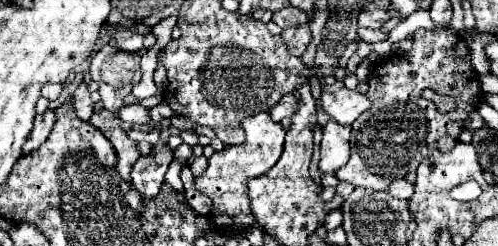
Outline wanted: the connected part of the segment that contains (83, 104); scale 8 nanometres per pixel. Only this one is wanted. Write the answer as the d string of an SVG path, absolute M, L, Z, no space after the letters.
M82 83L74 95L72 95L72 105L74 105L74 111L76 115L82 119L82 121L90 121L90 115L92 115L92 99L90 99L90 91L86 87L86 83Z

